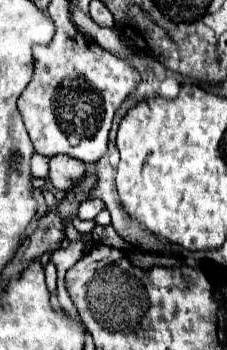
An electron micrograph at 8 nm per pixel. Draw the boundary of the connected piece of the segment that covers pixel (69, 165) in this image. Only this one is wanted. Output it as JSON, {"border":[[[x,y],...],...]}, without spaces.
{"border":[[[58,154],[54,158],[50,158],[50,182],[58,188],[58,190],[70,190],[84,174],[86,174],[88,166],[82,160],[76,160],[72,156],[66,154]]]}

